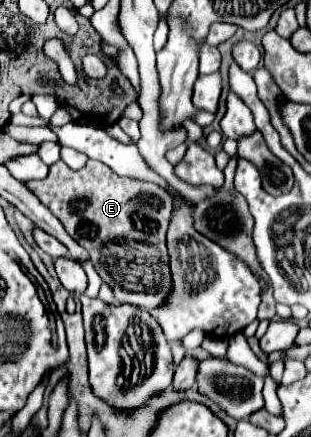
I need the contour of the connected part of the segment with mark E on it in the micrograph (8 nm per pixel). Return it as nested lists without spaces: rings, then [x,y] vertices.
[[[57,161],[51,165],[47,179],[27,181],[27,187],[49,207],[69,235],[91,253],[91,261],[97,263],[97,273],[113,289],[119,303],[135,303],[145,309],[155,309],[167,301],[167,295],[171,295],[171,267],[165,233],[171,221],[171,195],[165,189],[155,183],[119,177],[99,161],[89,161],[81,171],[73,171],[65,161]]]

